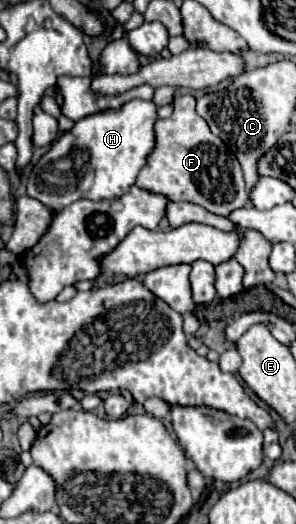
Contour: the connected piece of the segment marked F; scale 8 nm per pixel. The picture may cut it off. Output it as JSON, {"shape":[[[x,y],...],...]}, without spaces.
{"shape":[[[189,93],[175,95],[173,115],[159,119],[155,125],[157,149],[149,155],[149,161],[137,175],[135,185],[149,193],[159,193],[171,201],[195,203],[209,213],[227,217],[231,211],[241,209],[249,195],[245,191],[245,179],[241,165],[229,147],[209,131],[203,117],[195,113],[195,97]]]}

